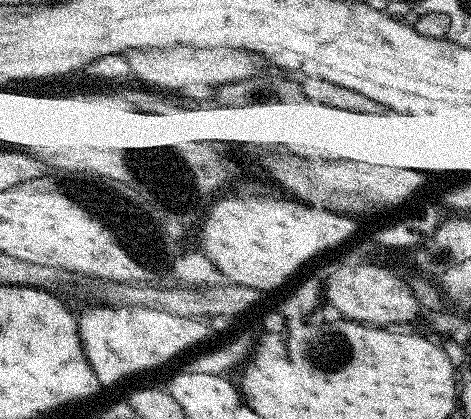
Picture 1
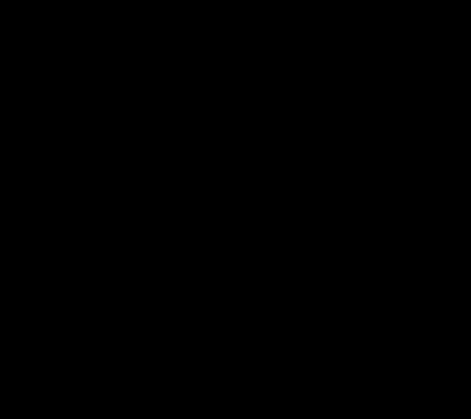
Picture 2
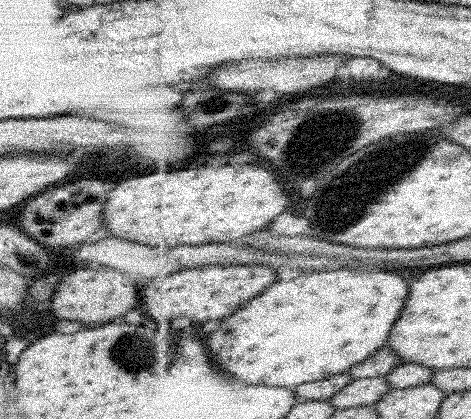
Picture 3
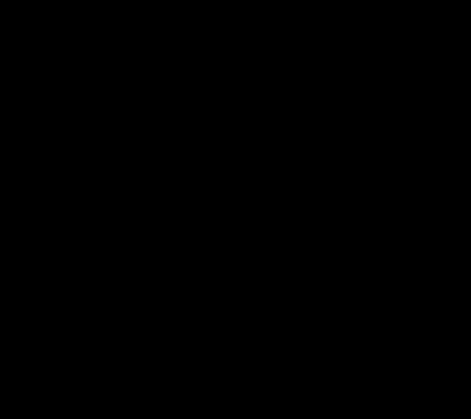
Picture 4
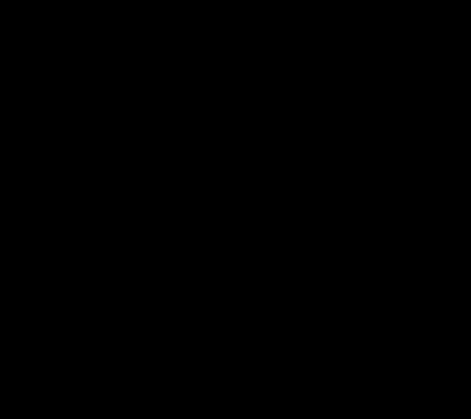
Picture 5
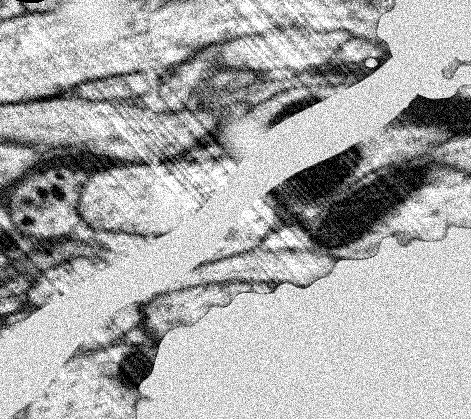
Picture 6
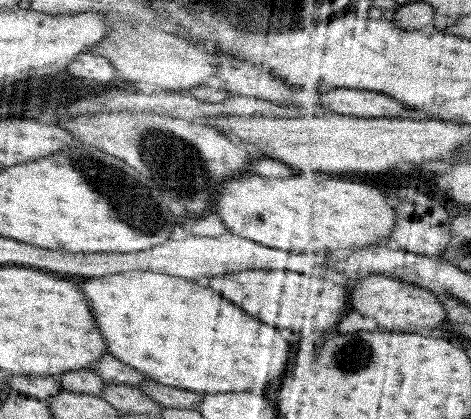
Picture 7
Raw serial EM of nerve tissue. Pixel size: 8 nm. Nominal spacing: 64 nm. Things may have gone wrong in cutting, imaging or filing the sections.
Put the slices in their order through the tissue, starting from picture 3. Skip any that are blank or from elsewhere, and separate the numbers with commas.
3, 1, 6, 7

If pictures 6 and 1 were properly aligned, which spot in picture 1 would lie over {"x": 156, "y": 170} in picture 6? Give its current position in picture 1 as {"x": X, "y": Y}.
{"x": 316, "y": 217}

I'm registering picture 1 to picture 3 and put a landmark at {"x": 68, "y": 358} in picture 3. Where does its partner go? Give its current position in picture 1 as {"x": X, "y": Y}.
{"x": 395, "y": 358}

